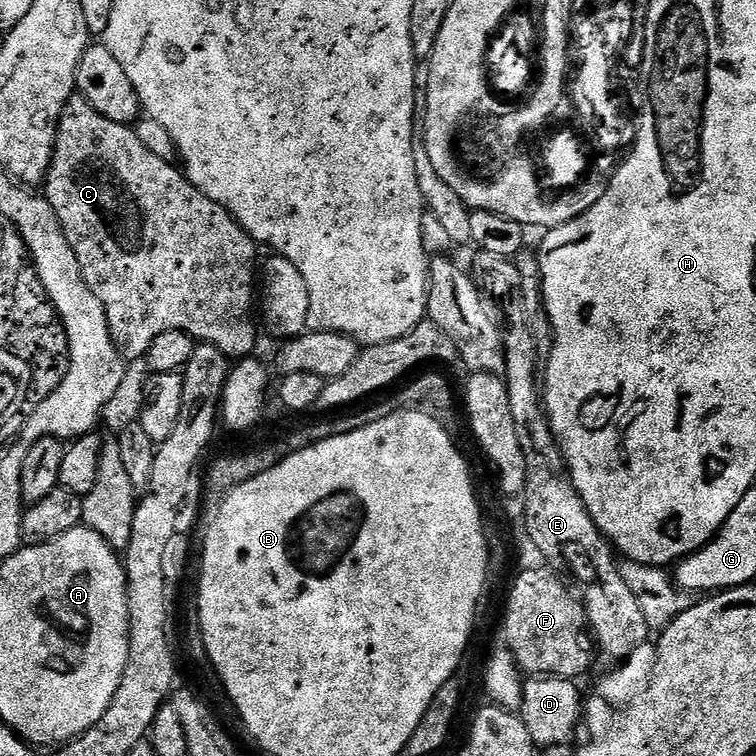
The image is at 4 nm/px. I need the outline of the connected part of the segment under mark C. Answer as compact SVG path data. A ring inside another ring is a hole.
M74 94L67 102L64 104L64 109L60 115L60 126L58 128L58 134L56 135L56 149L52 155L52 165L48 171L48 178L44 181L42 185L43 195L50 202L50 206L54 210L54 214L58 218L58 222L62 226L62 230L66 234L66 238L70 242L70 246L74 250L76 255L76 261L78 266L82 270L82 278L86 282L86 286L90 286L90 290L94 290L94 294L98 298L98 302L102 302L102 306L106 310L106 318L108 319L108 325L110 326L110 334L112 335L112 341L116 347L117 352L120 353L121 357L125 361L131 362L131 360L143 361L148 355L150 350L150 342L154 342L154 338L158 338L158 334L166 334L166 330L182 330L187 334L187 336L192 337L193 341L199 342L201 344L213 344L218 346L218 350L222 350L222 354L226 354L229 358L248 358L253 355L252 352L256 348L256 324L258 328L258 320L252 317L252 303L257 303L258 288L256 288L252 283L257 283L258 280L258 264L256 268L256 251L258 251L258 245L255 240L253 240L251 234L245 228L236 221L235 218L231 216L226 209L223 208L218 202L214 202L205 192L198 190L194 187L190 181L188 181L187 176L184 175L183 171L173 161L163 160L158 158L158 154L152 154L150 150L142 144L142 138L138 138L135 127L129 126L127 124L119 124L118 122L110 122L110 118L106 118L102 114L98 114L98 110L94 110L94 106L90 106L90 102L85 98L85 96Z

